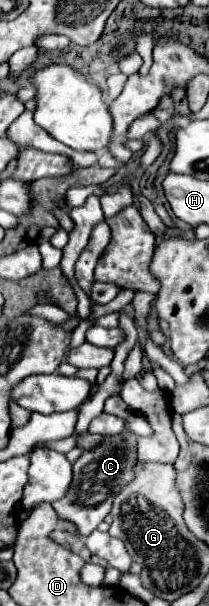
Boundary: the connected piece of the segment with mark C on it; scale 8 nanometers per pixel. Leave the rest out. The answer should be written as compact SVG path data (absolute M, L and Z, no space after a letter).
M125 430L119 436L109 436L97 450L81 454L73 464L73 482L65 494L65 498L53 502L61 520L73 522L77 526L77 536L87 538L99 522L109 514L115 496L121 488L133 478L133 466L137 462L137 436Z

